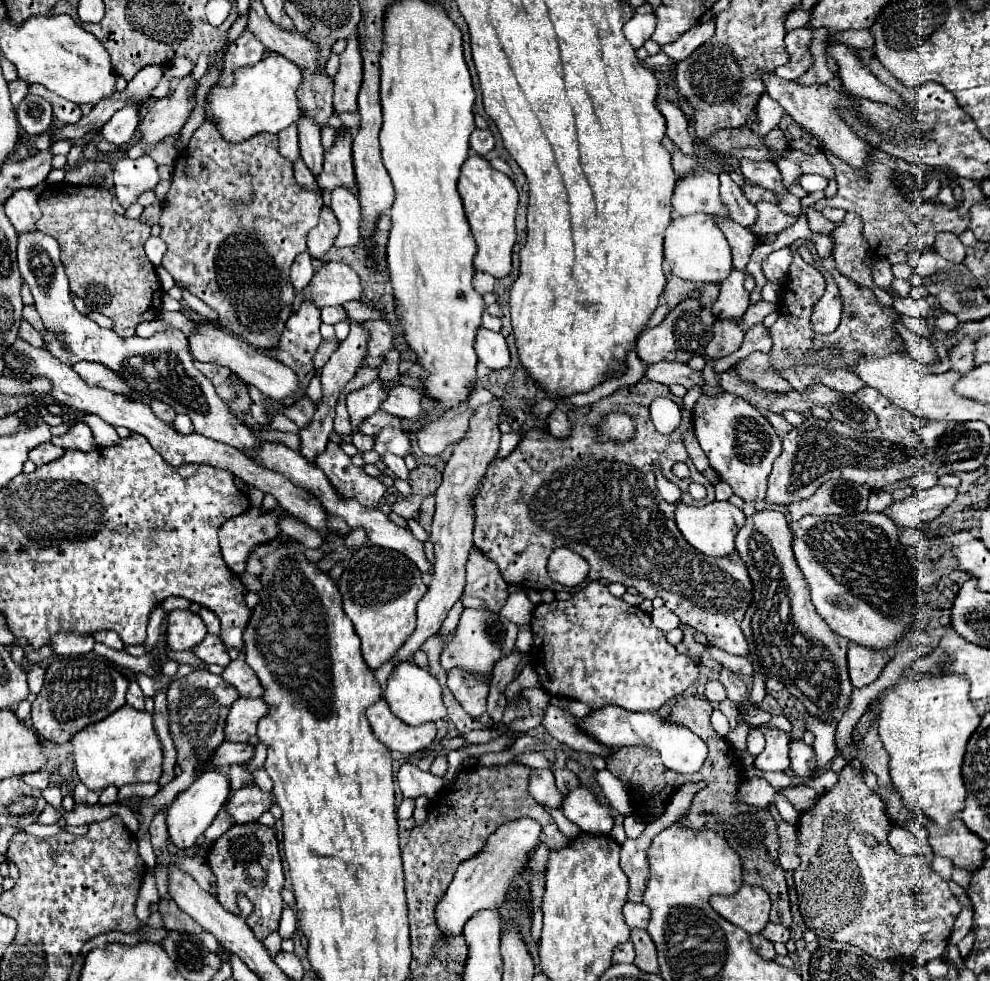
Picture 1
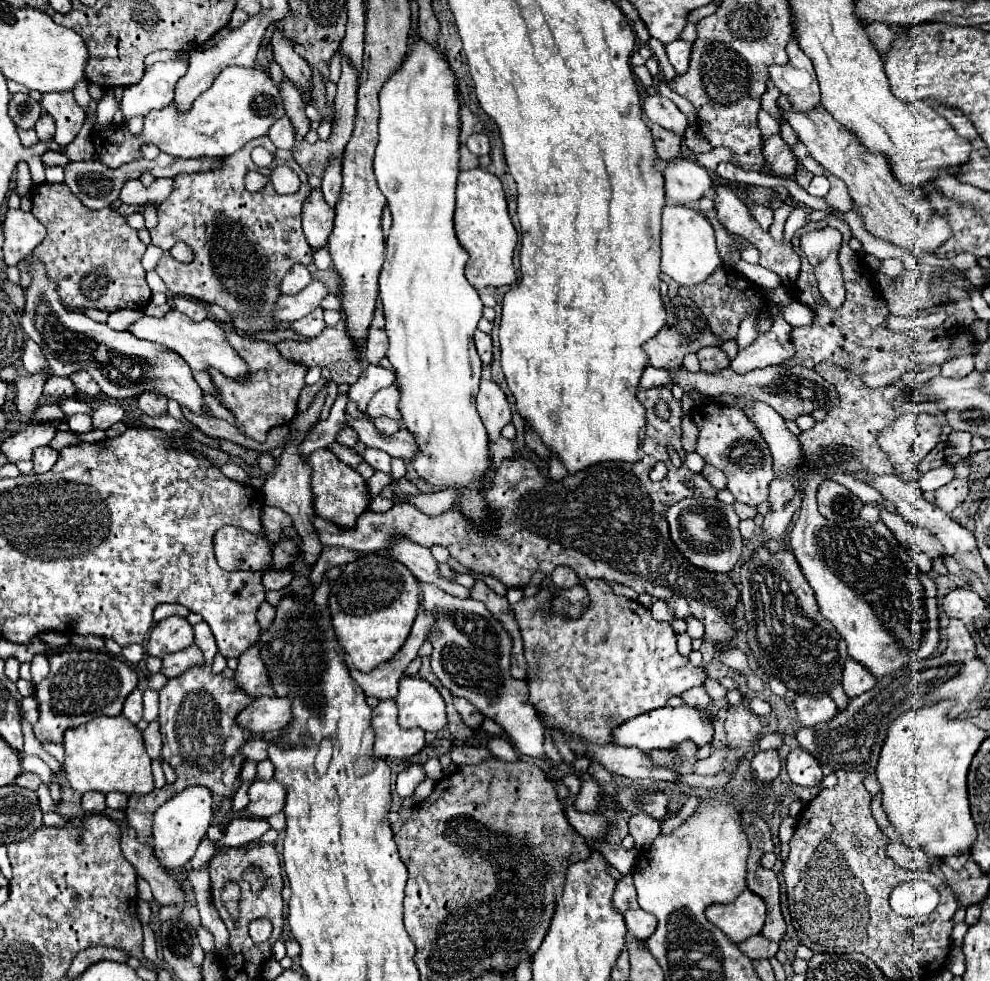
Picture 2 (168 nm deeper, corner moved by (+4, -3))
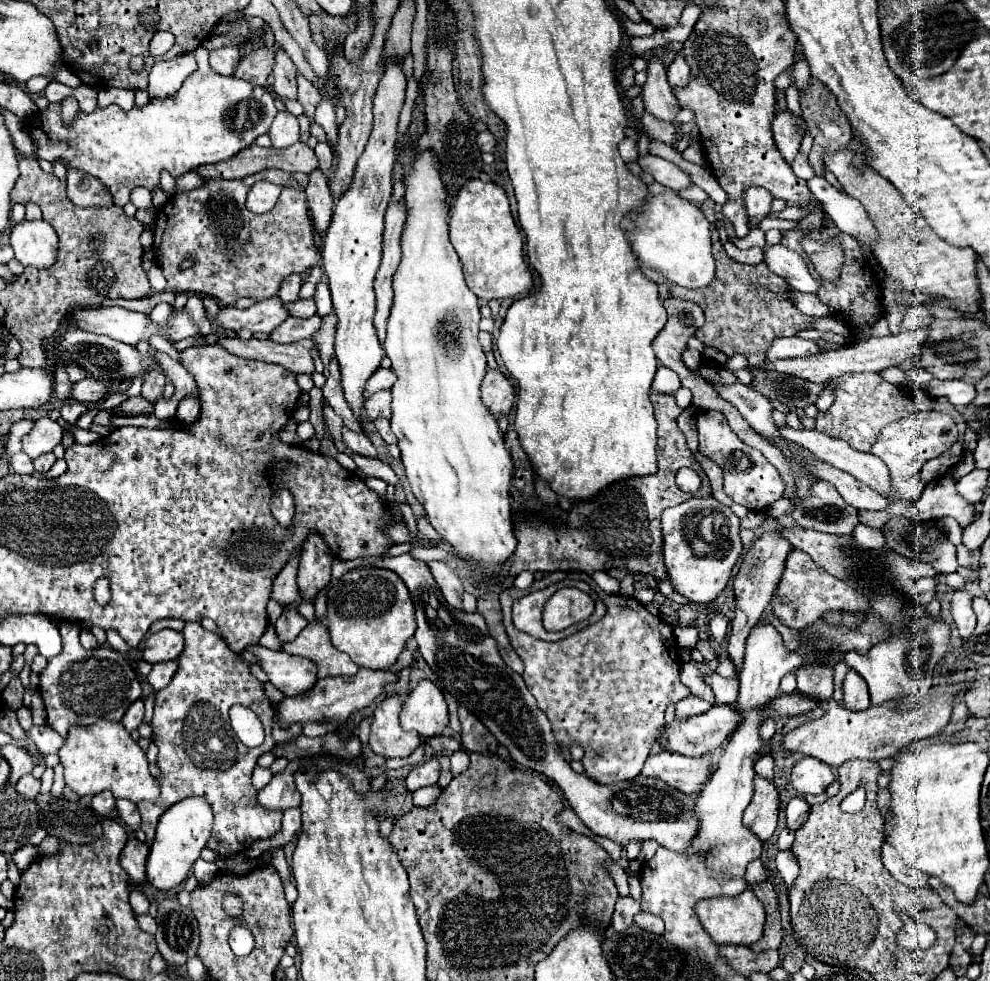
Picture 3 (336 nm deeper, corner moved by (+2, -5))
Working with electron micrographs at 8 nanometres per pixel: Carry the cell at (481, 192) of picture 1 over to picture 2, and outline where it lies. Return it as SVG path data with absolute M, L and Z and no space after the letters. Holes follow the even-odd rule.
M470 169L460 171L458 189L456 189L456 235L460 245L470 253L466 265L466 277L474 289L480 287L502 287L512 285L516 281L516 273L512 267L512 255L518 243L516 229L508 217L506 195L502 183L496 175L486 169Z

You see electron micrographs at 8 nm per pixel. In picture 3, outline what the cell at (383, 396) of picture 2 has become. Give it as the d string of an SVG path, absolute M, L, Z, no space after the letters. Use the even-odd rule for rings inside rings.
M376 391L372 397L366 399L364 409L366 409L366 417L370 421L374 421L376 417L386 417L390 419L392 411L390 411L390 403L392 403L392 393L390 391Z

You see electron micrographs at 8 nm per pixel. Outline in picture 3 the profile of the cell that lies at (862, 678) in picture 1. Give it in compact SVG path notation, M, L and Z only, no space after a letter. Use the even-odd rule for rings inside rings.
M850 671L844 679L844 707L850 711L864 711L870 707L868 685L856 671Z

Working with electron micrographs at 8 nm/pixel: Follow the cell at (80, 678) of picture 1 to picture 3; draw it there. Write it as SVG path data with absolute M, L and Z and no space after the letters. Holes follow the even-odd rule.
M62 623L62 653L48 659L48 665L40 673L40 695L46 705L48 725L66 737L72 725L90 725L98 719L120 721L126 709L140 699L142 689L136 679L134 669L126 655L114 651L112 647L96 647L84 649L78 641L80 625L78 623Z

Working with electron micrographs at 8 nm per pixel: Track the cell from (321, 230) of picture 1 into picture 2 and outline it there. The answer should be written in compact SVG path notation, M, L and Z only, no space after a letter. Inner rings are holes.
M312 189L302 209L302 229L312 251L324 247L334 229L334 209L326 205L322 191Z

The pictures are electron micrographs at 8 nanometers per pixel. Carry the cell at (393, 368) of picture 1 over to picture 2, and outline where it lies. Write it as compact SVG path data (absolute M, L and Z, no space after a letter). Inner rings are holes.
M376 305L374 311L374 319L372 325L368 329L368 337L366 337L366 351L364 351L364 359L368 363L380 363L382 357L386 357L388 351L388 335L384 331L384 315L382 315L382 307Z

